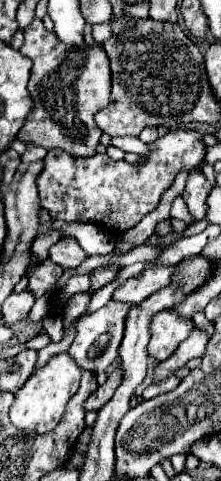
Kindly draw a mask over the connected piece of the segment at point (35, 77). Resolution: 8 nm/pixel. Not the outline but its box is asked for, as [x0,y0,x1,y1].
[16,18,110,158]

